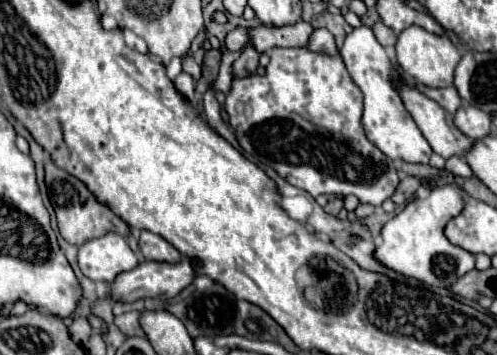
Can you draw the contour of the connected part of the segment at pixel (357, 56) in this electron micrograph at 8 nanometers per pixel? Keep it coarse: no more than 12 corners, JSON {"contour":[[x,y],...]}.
{"contour":[[369,26],[341,48],[363,92],[363,128],[391,160],[433,154],[407,112],[411,84]]}

